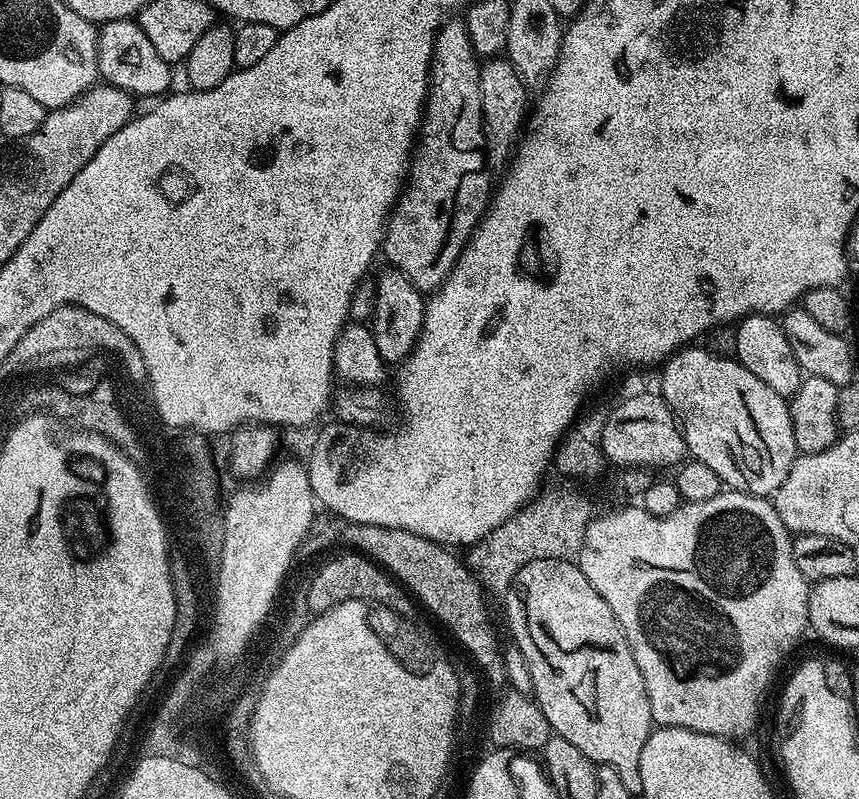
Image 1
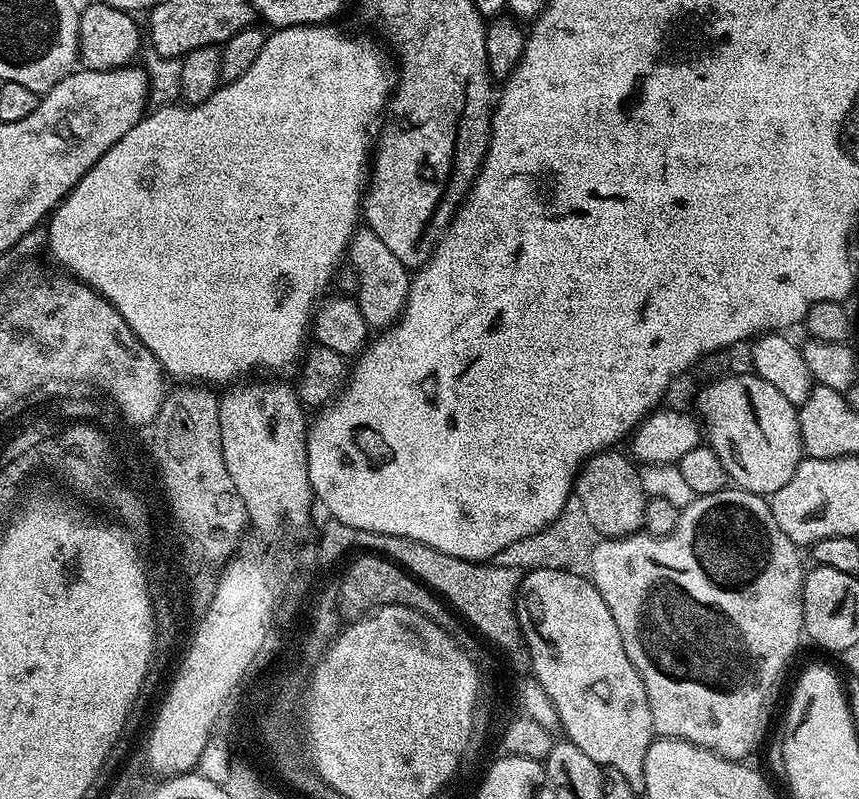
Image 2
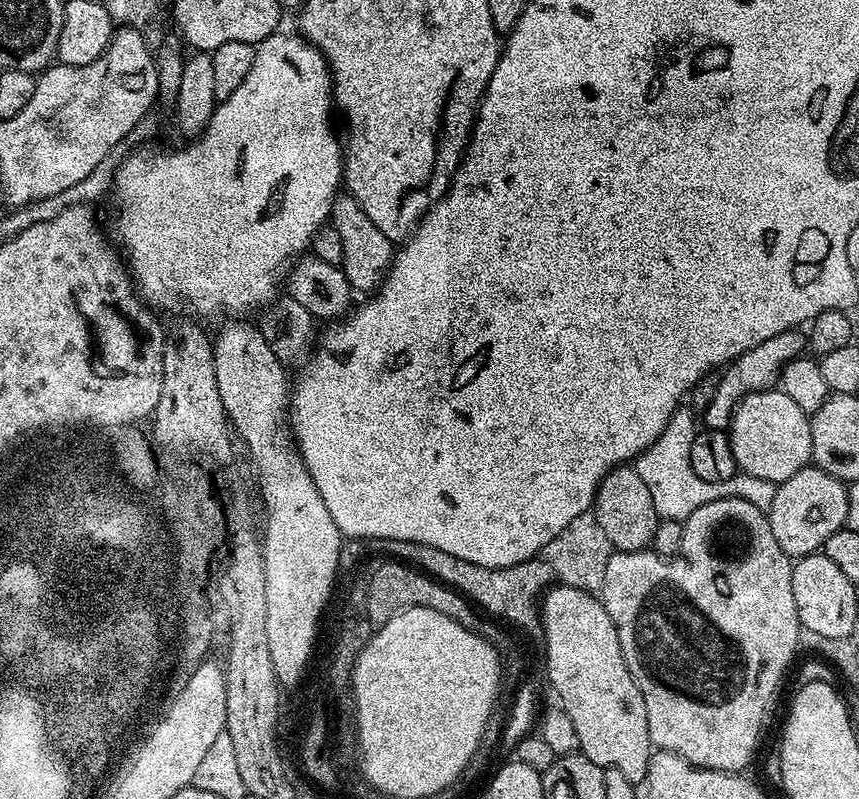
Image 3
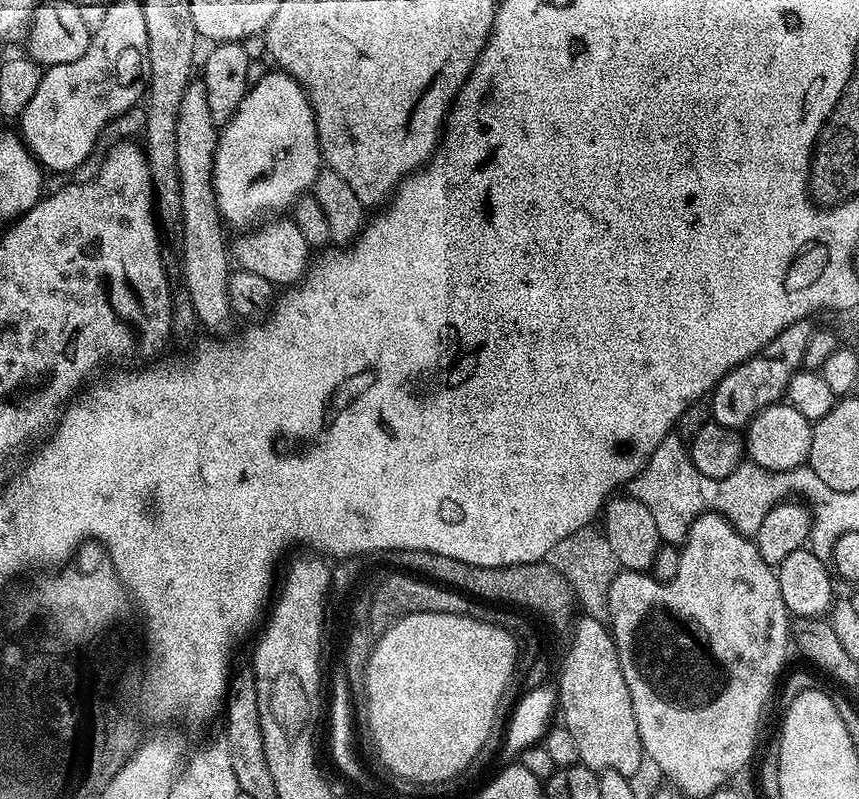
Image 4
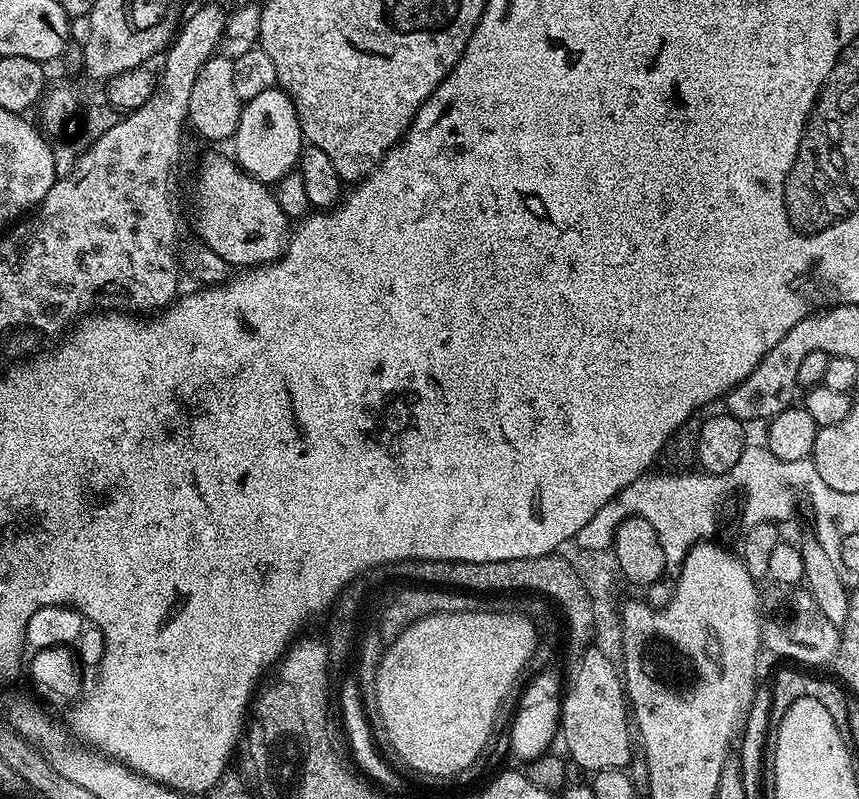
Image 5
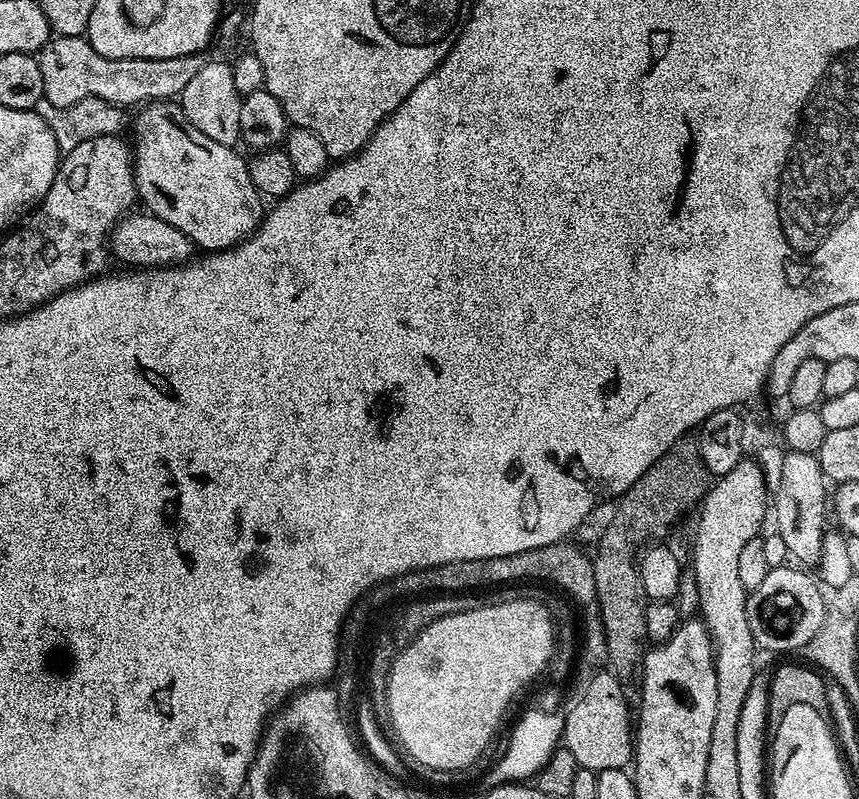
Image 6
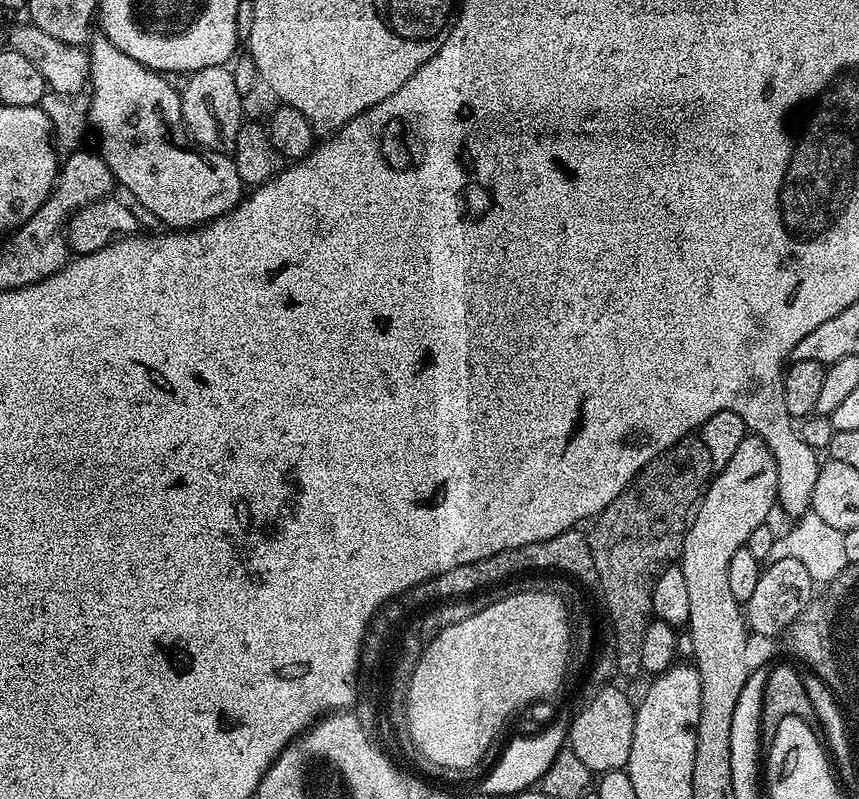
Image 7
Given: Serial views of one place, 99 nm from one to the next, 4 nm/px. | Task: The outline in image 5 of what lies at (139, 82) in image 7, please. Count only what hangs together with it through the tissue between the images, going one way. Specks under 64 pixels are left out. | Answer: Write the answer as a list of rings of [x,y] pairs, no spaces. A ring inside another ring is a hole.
[[[212,156],[200,172],[200,208],[204,217],[200,220],[200,236],[206,248],[218,254],[231,266],[259,266],[280,259],[290,239],[290,219],[283,212],[277,193],[269,185],[254,180],[243,171],[235,159]]]

